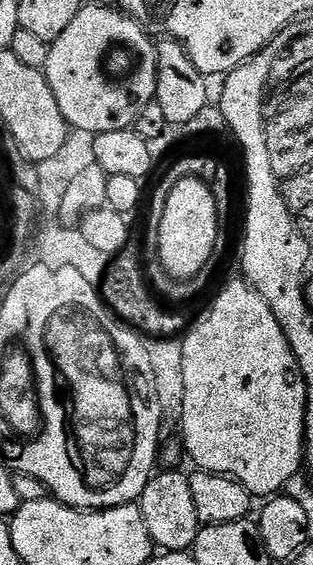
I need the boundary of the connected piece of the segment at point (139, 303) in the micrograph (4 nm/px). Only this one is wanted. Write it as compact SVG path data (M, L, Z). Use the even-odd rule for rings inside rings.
M129 238L121 252L111 257L108 266L98 280L100 299L129 328L145 338L176 338L185 331L183 311L169 306L152 290L144 273L144 249L141 241ZM181 331L181 332L180 332ZM180 332L180 333L179 333Z

